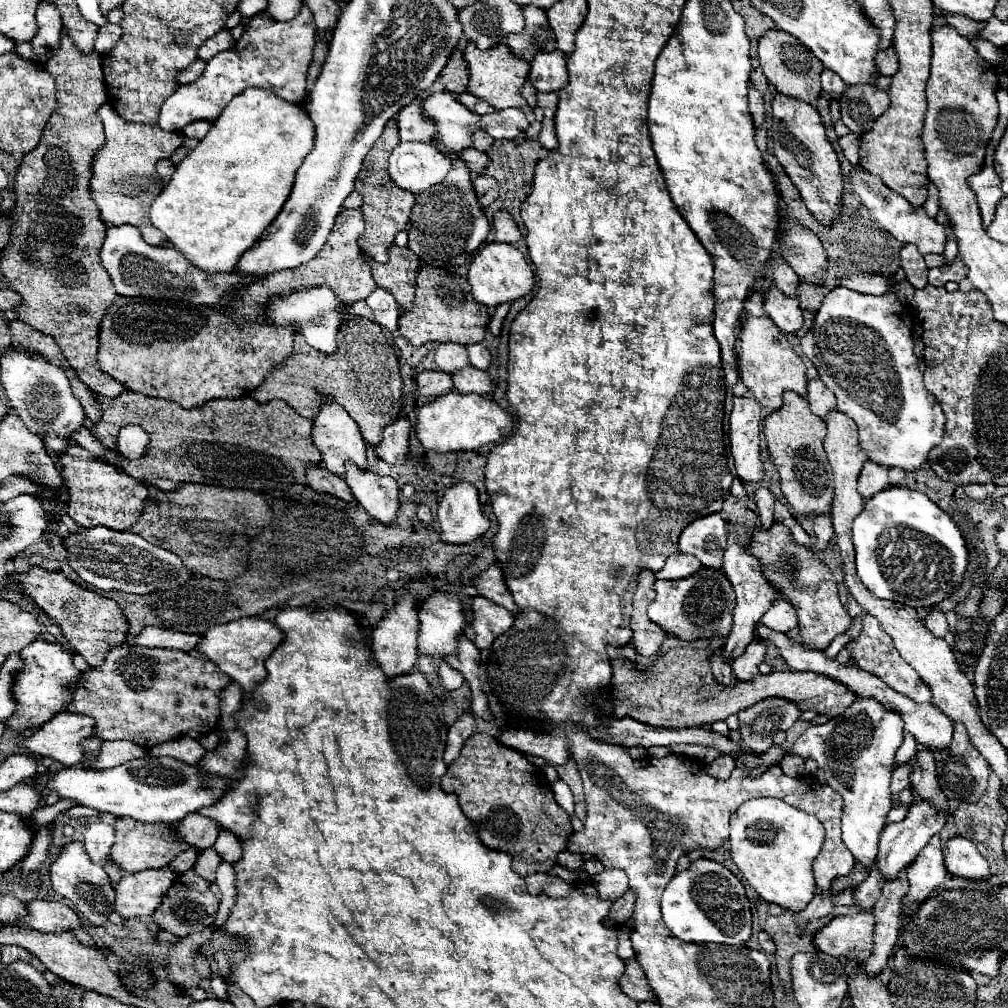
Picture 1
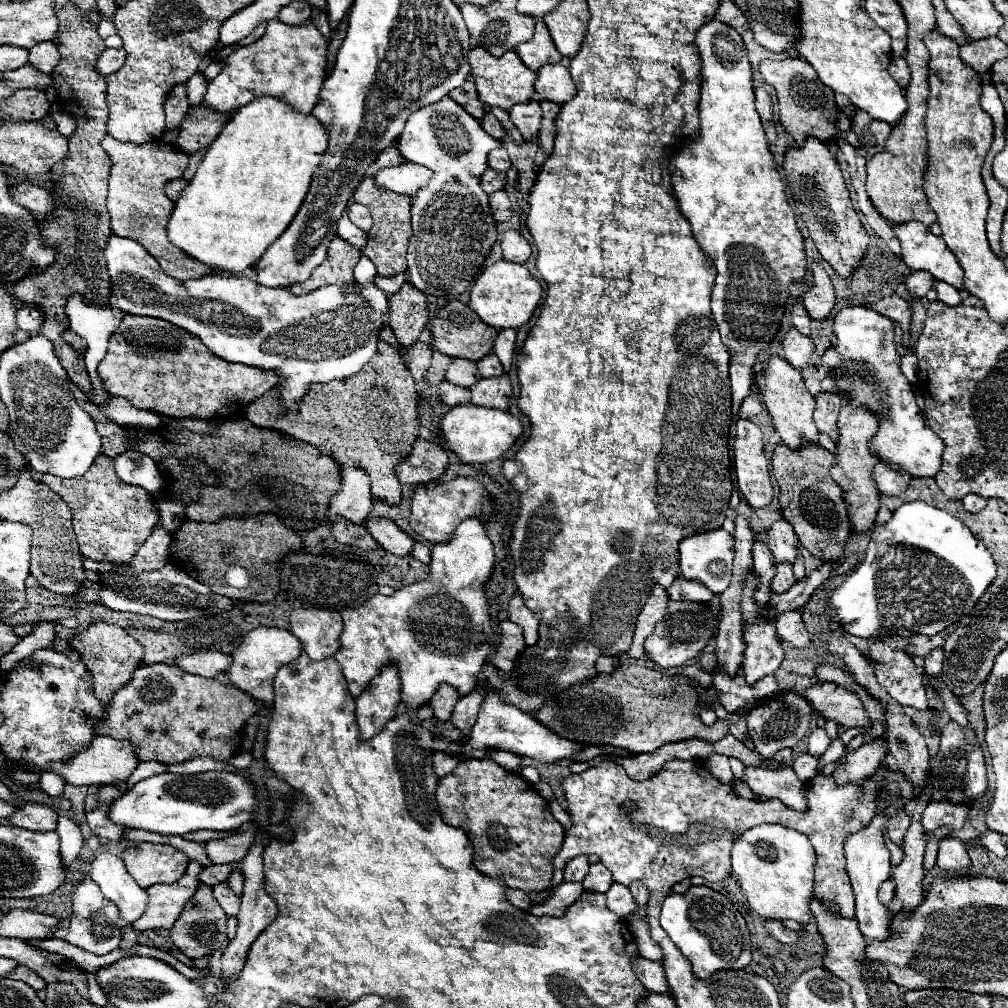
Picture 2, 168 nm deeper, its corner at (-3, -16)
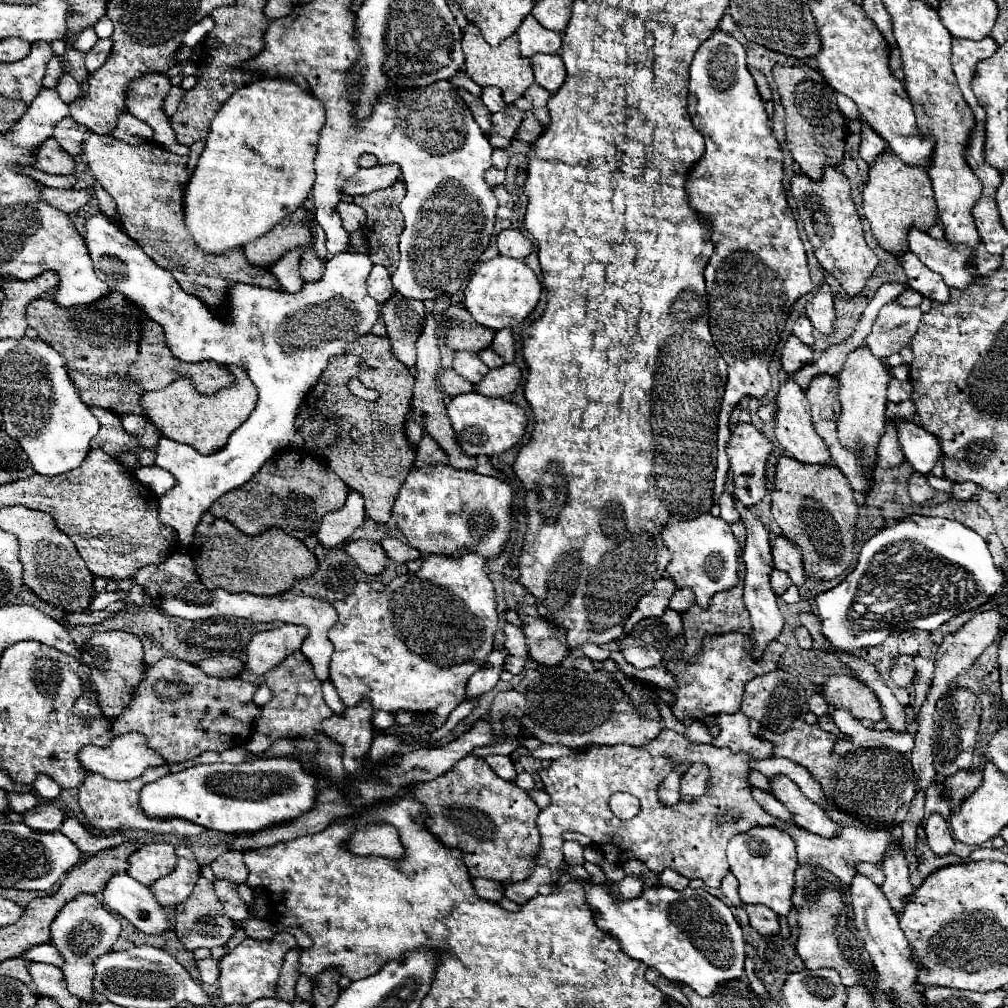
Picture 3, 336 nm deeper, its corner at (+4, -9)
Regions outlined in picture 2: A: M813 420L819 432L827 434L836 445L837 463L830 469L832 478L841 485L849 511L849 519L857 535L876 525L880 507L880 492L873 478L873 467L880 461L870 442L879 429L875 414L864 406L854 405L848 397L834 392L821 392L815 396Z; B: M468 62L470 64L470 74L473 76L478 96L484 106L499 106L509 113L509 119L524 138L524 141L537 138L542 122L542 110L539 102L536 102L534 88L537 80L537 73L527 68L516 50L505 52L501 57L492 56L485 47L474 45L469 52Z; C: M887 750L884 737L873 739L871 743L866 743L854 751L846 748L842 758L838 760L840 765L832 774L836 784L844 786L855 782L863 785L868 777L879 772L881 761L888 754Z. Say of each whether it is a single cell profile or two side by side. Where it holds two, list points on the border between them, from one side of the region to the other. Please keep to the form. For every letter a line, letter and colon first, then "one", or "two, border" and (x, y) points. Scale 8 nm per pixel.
A: two, border (843, 395), (841, 397), (843, 401), (837, 415), (839, 436), (836, 445)
B: two, border (534, 99), (526, 103), (516, 103), (507, 110)
C: one

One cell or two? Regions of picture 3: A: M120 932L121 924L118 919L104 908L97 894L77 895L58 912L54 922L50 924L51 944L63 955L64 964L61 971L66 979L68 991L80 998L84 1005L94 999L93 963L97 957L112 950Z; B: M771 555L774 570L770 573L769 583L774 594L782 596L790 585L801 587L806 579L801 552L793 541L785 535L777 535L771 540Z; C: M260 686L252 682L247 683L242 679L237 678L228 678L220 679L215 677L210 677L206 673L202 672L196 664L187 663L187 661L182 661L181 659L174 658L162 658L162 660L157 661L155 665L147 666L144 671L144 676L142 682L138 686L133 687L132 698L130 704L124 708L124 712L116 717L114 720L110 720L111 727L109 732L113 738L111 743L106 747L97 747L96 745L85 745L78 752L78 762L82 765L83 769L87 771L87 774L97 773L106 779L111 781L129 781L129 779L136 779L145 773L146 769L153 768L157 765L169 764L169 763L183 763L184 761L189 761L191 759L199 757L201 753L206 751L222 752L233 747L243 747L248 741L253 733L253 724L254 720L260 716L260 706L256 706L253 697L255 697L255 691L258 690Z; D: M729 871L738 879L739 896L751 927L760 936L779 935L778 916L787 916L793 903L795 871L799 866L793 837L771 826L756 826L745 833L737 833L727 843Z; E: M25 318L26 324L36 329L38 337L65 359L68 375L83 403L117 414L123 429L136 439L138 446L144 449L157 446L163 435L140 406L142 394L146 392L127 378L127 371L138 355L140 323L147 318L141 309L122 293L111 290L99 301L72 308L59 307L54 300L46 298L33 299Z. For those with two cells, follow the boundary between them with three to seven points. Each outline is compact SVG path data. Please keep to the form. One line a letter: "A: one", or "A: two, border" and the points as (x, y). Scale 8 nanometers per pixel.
A: one
B: two, border (774, 568), (781, 569), (793, 584)
C: two, border (113, 736), (129, 731), (139, 732), (146, 739), (146, 743), (167, 763)
D: two, border (743, 904), (765, 904), (778, 915)
E: two, border (117, 414), (123, 411), (131, 411), (144, 415)

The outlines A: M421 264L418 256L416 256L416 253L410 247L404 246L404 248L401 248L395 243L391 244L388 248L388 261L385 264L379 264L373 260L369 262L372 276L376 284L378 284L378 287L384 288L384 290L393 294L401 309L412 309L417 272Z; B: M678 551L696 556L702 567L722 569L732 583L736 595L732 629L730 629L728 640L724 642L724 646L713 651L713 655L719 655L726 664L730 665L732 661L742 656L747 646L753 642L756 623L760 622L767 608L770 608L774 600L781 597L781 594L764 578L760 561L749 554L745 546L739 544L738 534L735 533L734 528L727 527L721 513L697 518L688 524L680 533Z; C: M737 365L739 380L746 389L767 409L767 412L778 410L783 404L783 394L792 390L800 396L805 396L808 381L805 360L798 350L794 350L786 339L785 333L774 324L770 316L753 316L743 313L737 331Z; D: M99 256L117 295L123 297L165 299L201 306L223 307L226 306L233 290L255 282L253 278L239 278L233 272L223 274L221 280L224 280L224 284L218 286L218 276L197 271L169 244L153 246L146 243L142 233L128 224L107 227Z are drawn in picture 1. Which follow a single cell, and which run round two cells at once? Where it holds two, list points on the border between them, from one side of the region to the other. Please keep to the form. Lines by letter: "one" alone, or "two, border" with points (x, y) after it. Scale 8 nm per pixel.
A: one
B: two, border (728, 528), (726, 530), (726, 546), (722, 552), (722, 568)
C: one
D: one

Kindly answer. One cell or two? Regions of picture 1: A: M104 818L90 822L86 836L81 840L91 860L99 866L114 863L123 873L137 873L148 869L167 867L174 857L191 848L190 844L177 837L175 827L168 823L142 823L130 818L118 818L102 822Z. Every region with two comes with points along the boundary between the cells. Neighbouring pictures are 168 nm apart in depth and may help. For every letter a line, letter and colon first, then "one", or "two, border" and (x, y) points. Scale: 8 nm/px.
A: two, border (112, 821), (114, 840), (109, 850), (112, 862)

